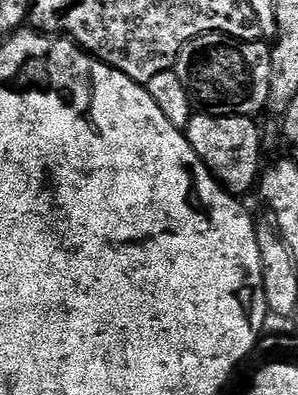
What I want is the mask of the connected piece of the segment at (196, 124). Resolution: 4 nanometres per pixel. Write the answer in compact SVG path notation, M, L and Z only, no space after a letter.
M194 114L185 136L203 165L230 195L245 197L249 190L256 188L263 170L261 163L261 131L248 115Z

